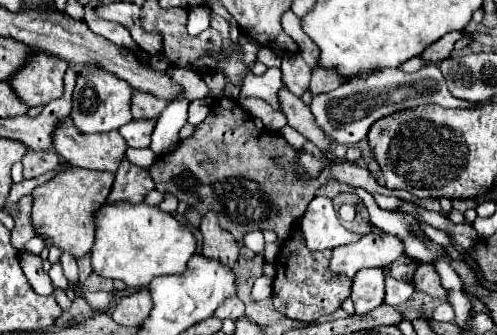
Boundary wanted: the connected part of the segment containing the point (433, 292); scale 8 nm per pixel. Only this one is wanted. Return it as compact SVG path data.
M421 264L415 272L413 286L417 292L425 292L433 298L445 298L445 288L439 282L439 276L431 264Z

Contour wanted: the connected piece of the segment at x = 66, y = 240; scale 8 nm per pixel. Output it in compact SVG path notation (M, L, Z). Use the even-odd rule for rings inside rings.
M69 168L57 174L47 184L41 184L33 190L33 210L31 210L31 226L35 236L45 240L45 246L53 244L61 252L69 252L75 260L91 252L93 246L93 214L107 200L113 184L111 172L95 172L85 168Z

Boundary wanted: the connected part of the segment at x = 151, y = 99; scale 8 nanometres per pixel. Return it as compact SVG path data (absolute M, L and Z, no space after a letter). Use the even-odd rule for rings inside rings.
M133 92L133 96L131 96L131 114L133 114L135 120L139 120L139 118L159 118L159 114L163 112L165 106L167 106L167 102L163 102L161 98L157 98L153 94Z

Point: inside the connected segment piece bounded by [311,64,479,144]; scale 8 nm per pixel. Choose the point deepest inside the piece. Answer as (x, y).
(345, 114)

